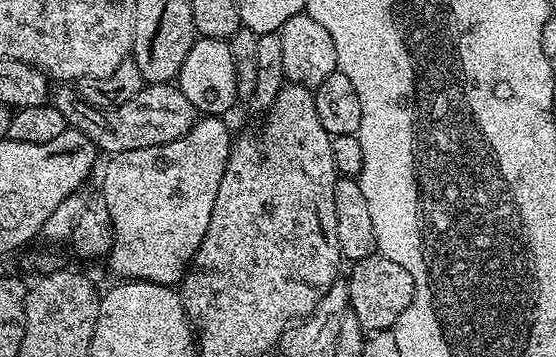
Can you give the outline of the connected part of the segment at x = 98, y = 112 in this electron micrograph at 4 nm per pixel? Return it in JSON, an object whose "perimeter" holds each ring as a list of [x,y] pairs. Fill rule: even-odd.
{"perimeter":[[[166,82],[145,85],[144,90],[134,96],[134,100],[126,100],[126,104],[111,108],[91,106],[68,84],[57,85],[50,102],[58,108],[58,112],[62,112],[71,129],[82,132],[82,136],[96,145],[97,151],[104,153],[105,150],[105,155],[108,156],[130,152],[134,148],[154,148],[158,144],[170,144],[170,140],[186,136],[186,132],[190,132],[190,128],[198,121],[194,104],[186,100],[179,85]]]}

